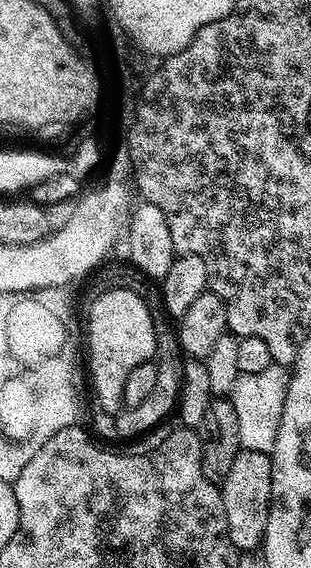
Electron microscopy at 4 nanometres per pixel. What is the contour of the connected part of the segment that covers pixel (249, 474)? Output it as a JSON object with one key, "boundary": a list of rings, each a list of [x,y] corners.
{"boundary":[[[241,449],[240,454],[234,456],[234,464],[220,486],[220,495],[226,508],[226,524],[230,532],[230,540],[237,551],[255,551],[263,543],[268,508],[272,501],[271,457],[262,452]]]}

